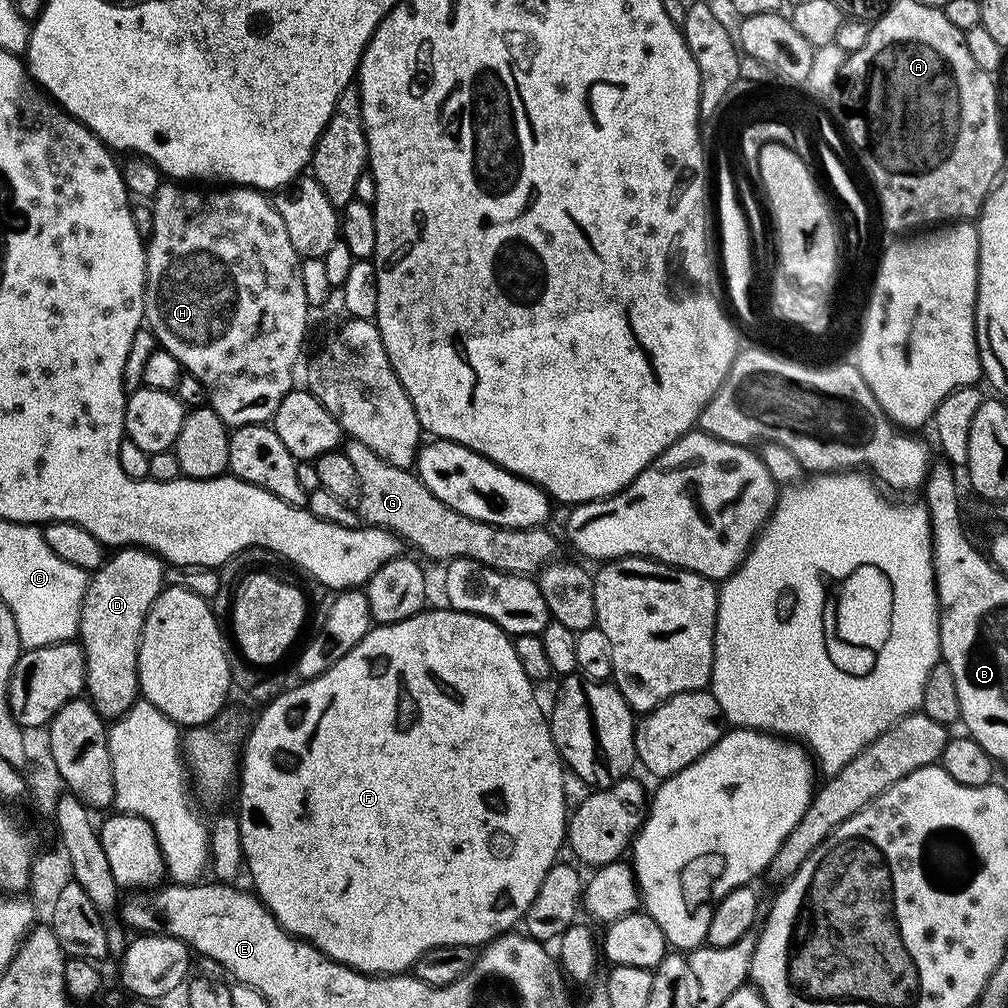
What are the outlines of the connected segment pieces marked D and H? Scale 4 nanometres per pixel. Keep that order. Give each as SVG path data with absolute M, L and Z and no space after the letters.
M124 546L107 557L91 573L88 589L80 607L78 643L86 658L86 696L105 718L124 713L138 699L140 675L138 654L140 635L152 608L165 587L166 565L155 552L147 548Z
M176 182L161 183L156 197L150 201L153 214L153 234L146 241L146 290L144 291L144 318L146 326L156 335L156 343L174 358L178 358L181 369L187 375L198 378L204 387L207 407L222 418L229 429L250 426L251 424L268 424L278 410L278 402L293 391L292 367L300 356L300 347L304 344L304 335L308 332L308 312L306 290L302 286L302 266L304 260L290 243L290 234L286 222L278 214L273 201L265 193L254 188L224 186L221 192L199 192L196 186L181 186Z

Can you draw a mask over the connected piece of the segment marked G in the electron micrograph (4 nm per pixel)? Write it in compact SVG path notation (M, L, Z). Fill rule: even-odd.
M351 438L345 439L342 450L346 458L350 458L350 463L354 466L354 471L358 473L358 486L360 487L360 506L359 514L361 521L365 525L373 528L384 528L388 532L400 537L405 545L417 548L424 556L429 556L432 560L477 560L477 565L483 566L488 570L498 572L514 572L517 574L536 574L545 564L553 559L556 552L556 540L547 531L547 527L539 528L499 528L497 524L487 524L478 522L466 514L458 514L446 502L434 498L430 490L420 481L415 471L390 466L370 446L362 446L362 442Z

